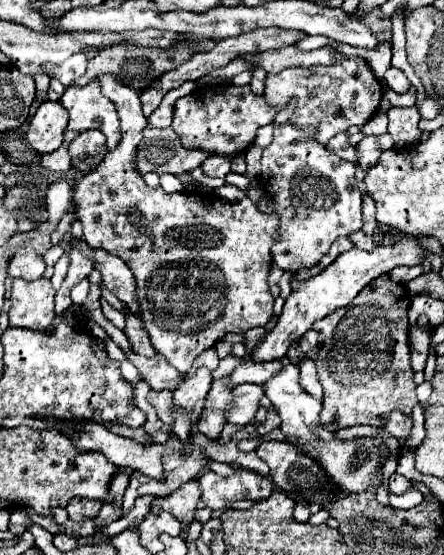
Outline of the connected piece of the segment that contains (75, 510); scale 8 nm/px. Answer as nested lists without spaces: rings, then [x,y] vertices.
[[[75,497],[67,505],[67,513],[69,513],[69,519],[73,519],[73,521],[85,521],[85,519],[97,517],[101,507],[103,507],[103,501],[99,501],[99,499],[79,499],[79,497]]]

